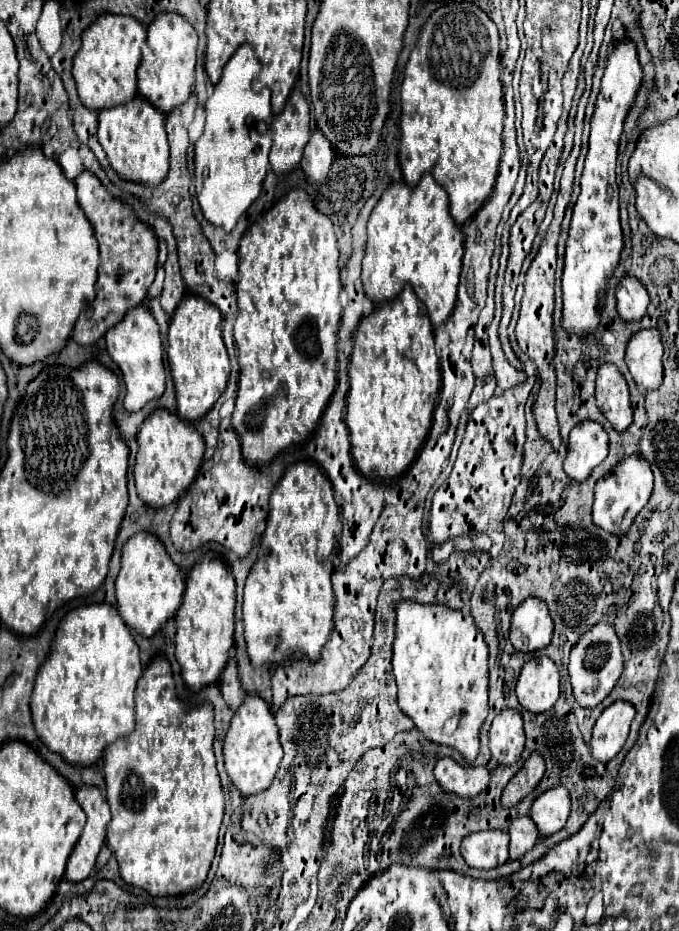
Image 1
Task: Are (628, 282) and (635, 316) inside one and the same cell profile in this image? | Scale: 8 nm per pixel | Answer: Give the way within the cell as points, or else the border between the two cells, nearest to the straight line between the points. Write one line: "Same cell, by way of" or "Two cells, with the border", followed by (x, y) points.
Same cell, by way of (636, 302)

